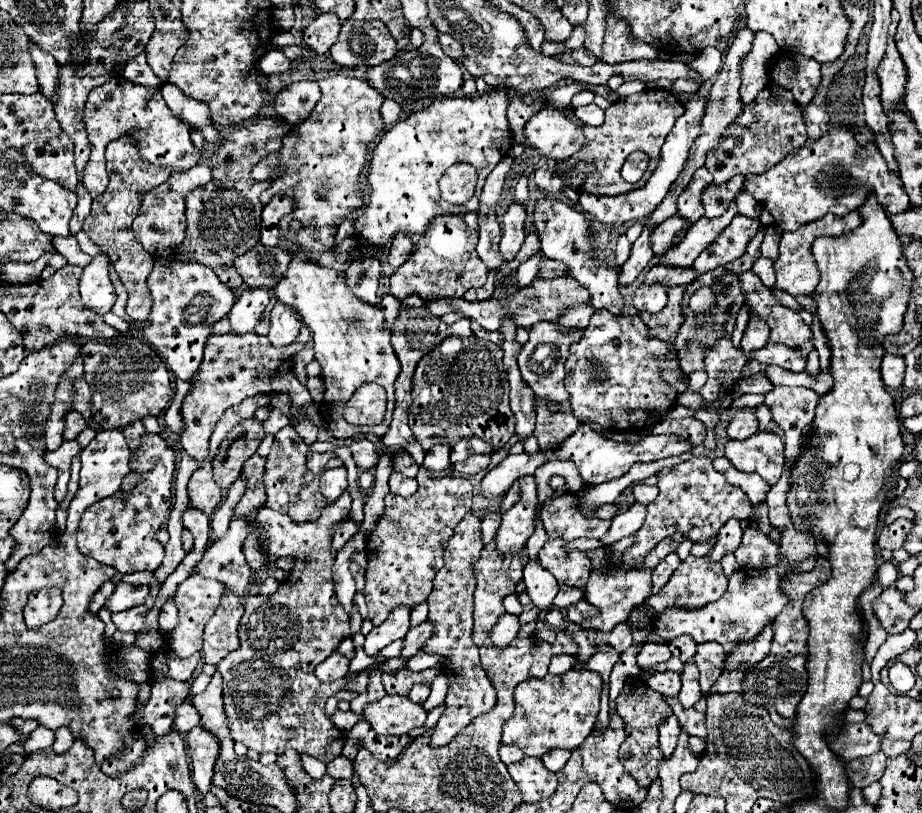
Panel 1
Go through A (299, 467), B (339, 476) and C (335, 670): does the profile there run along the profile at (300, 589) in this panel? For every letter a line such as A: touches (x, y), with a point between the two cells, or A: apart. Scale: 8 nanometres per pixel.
A: touches (293, 519)
B: touches (339, 496)
C: touches (320, 663)

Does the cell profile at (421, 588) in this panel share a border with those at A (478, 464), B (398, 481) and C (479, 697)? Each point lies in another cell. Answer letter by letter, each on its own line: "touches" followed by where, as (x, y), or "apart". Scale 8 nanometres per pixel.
A: touches (461, 474)
B: touches (408, 495)
C: touches (443, 554)

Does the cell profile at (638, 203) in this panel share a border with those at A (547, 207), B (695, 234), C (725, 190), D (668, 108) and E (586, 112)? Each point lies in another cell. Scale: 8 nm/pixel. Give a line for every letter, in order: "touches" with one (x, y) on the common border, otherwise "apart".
A: touches (584, 212)
B: apart
C: apart
D: touches (653, 170)
E: apart

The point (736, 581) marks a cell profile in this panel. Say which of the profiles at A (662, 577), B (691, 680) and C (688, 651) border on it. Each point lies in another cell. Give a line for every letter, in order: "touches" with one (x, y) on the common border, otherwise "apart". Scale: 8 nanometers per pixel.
A: apart
B: apart
C: touches (682, 635)

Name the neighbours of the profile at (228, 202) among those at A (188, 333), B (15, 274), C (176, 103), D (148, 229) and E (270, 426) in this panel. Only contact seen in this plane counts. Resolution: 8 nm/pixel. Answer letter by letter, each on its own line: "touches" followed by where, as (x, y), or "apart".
A: touches (207, 267)
B: apart
C: touches (218, 140)
D: touches (185, 215)
E: apart

